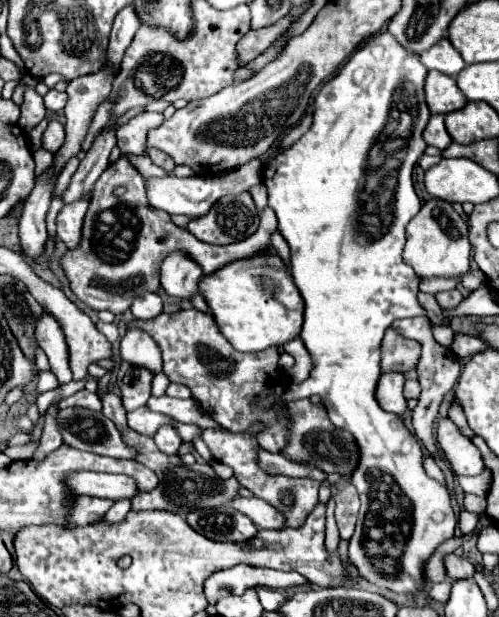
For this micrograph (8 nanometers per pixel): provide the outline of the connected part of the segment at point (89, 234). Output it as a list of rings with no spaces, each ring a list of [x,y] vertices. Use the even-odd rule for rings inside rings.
[[[122,155],[96,181],[94,197],[84,219],[82,243],[78,249],[68,251],[62,257],[62,267],[66,271],[66,277],[70,279],[72,291],[78,295],[80,301],[90,305],[92,309],[108,309],[120,315],[130,309],[130,303],[138,295],[154,293],[160,289],[160,265],[162,259],[170,255],[170,251],[182,251],[184,255],[190,255],[190,259],[194,259],[202,267],[204,275],[212,275],[214,271],[218,271],[218,267],[232,263],[232,259],[246,259],[270,251],[270,237],[276,227],[278,223],[274,211],[270,211],[270,207],[264,207],[260,211],[260,227],[244,241],[222,247],[202,243],[194,235],[190,235],[188,229],[176,227],[166,211],[150,209],[142,175]],[[118,185],[126,187],[126,193],[120,199],[112,193]],[[104,211],[114,211],[116,221],[98,221],[98,215]]]

